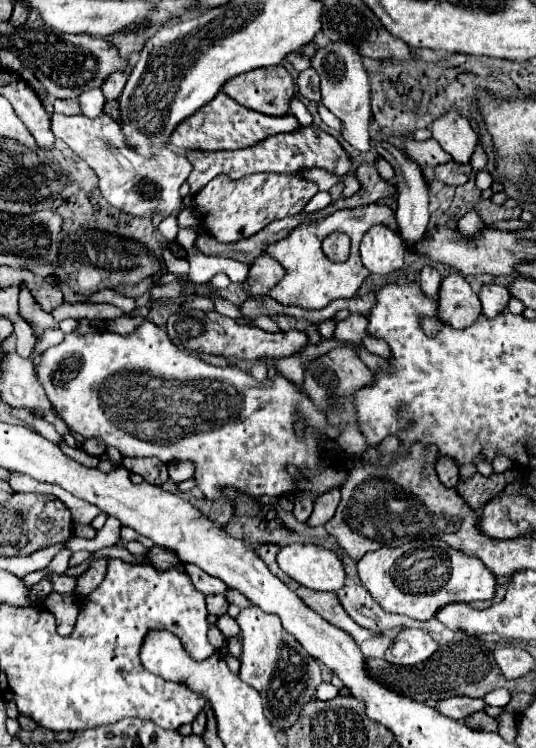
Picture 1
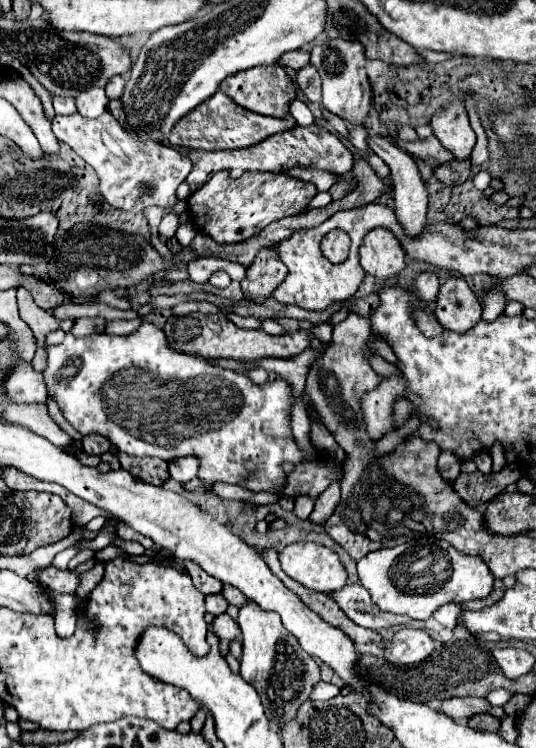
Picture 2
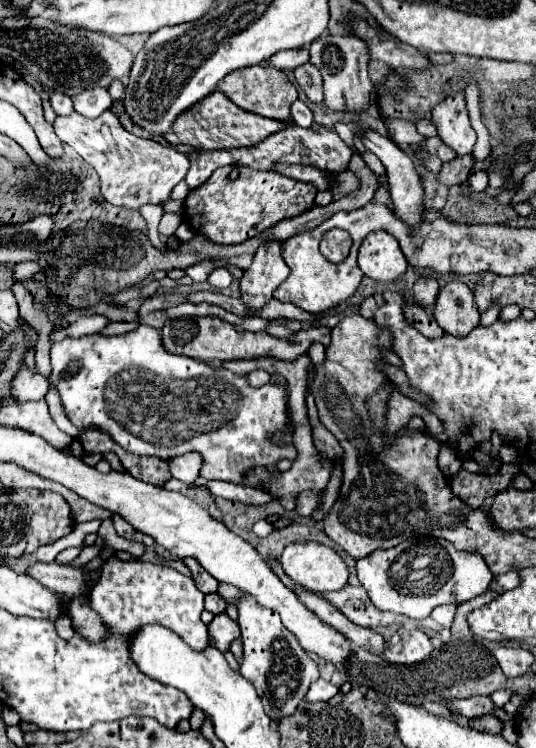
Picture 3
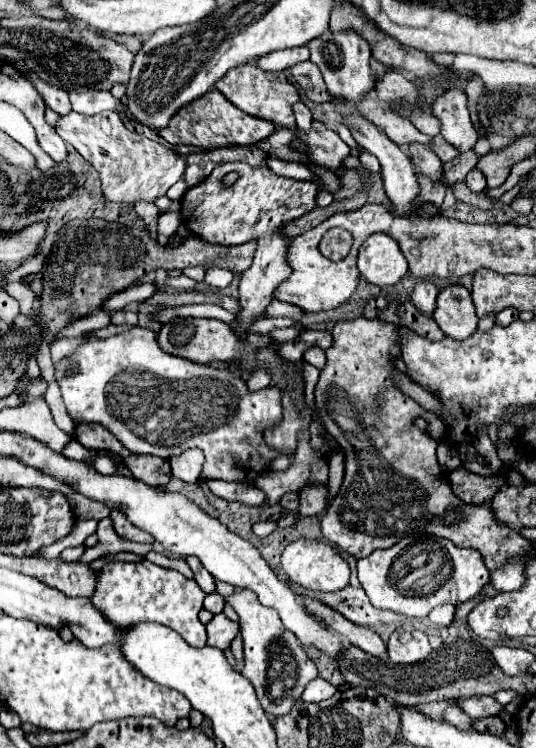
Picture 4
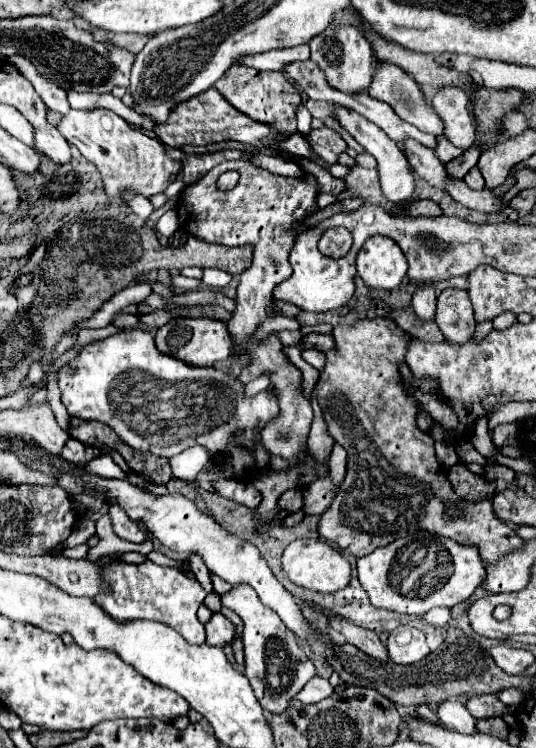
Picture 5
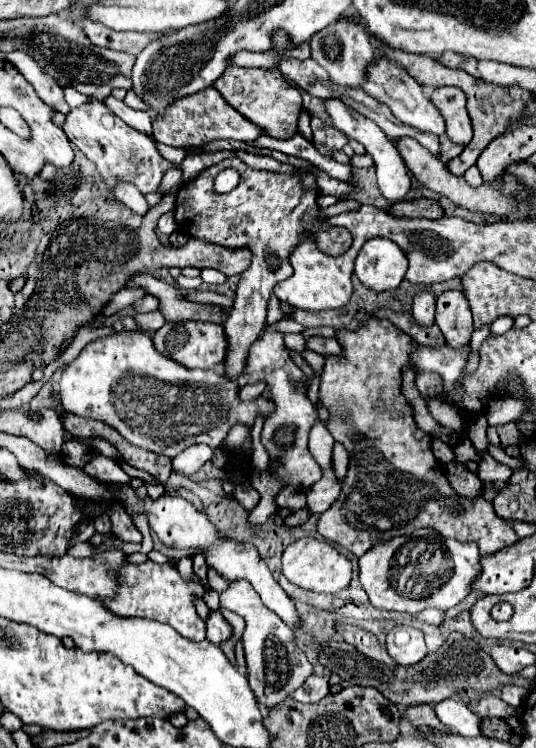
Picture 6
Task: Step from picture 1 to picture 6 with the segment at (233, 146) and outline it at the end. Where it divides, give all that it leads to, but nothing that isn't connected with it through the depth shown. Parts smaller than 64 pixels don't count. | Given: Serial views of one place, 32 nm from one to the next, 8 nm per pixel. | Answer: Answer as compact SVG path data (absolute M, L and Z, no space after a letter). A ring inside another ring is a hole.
M206 88L204 92L198 92L196 96L186 96L182 100L176 100L168 110L164 118L154 118L154 138L162 144L168 146L204 146L212 140L224 140L224 138L232 138L232 140L240 140L240 142L248 142L252 144L256 138L260 138L264 132L264 128L256 128L256 124L252 124L248 118L240 116L240 112L236 112L222 96L216 88Z

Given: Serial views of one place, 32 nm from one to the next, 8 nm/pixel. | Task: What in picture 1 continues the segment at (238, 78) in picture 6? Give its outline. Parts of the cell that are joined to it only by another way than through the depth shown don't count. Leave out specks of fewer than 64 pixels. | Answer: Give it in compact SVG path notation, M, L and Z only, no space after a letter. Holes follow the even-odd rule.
M280 64L240 74L228 80L222 92L242 106L270 116L288 114L288 104L296 96L294 80Z

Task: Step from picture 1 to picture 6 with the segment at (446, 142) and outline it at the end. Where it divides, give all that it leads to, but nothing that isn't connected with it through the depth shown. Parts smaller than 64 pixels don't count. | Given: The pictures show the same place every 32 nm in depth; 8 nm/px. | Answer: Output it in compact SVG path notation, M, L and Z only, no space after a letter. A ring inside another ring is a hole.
M454 86L436 88L432 94L432 104L438 108L446 122L446 136L460 146L472 140L472 122L466 112L466 94Z

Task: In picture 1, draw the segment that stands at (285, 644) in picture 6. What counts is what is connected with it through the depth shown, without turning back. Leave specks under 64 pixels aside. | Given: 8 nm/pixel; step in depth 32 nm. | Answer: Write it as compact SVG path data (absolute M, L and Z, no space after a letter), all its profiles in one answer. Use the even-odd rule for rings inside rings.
M252 606L242 610L236 622L240 624L244 638L244 652L240 656L240 678L262 696L264 714L270 724L278 732L284 732L290 728L290 724L298 720L300 708L314 700L316 688L322 684L320 664L312 656L308 656L304 648L300 648L300 642L294 636L284 632L276 616Z

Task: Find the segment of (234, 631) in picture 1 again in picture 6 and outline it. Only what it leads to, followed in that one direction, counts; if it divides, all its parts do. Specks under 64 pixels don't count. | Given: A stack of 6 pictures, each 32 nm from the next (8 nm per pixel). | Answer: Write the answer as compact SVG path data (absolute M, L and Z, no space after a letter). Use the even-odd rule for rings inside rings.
M216 610L216 612L210 612L210 618L206 620L206 630L208 630L208 640L212 644L220 644L220 642L226 642L230 636L232 636L232 626L226 622L226 618Z

